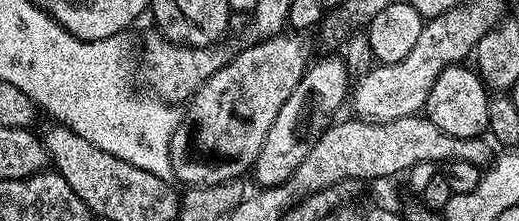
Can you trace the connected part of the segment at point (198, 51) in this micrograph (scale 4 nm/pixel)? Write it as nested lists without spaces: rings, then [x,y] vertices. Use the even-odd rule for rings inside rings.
[[[154,33],[147,39],[147,44],[141,49],[141,61],[143,57],[143,79],[152,87],[158,98],[172,104],[183,105],[198,91],[199,87],[217,69],[224,67],[233,54],[232,48],[224,45],[212,45],[209,47],[186,47],[183,43],[175,43],[171,39],[164,39],[162,34]]]

